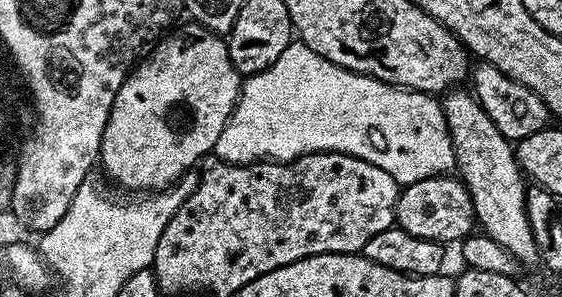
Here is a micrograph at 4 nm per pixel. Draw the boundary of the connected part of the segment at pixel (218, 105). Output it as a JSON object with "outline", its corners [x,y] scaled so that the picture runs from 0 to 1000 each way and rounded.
{"outline":[[[333,77],[319,98],[308,94],[290,131],[278,141],[274,162],[230,242],[221,263],[217,293],[210,306],[210,320],[199,350],[196,374],[196,401],[189,414],[189,441],[181,455],[181,481],[178,485],[176,552],[185,552],[192,576],[194,596],[221,636],[242,636],[235,643],[283,643],[311,626],[313,609],[347,542],[361,535],[368,515],[375,519],[388,481],[388,455],[399,448],[400,428],[407,418],[409,387],[420,357],[420,337],[427,327],[427,293],[431,283],[431,253],[416,226],[416,212],[409,212],[409,185],[406,182],[404,135],[393,114],[377,111],[367,91],[347,77]]]}

